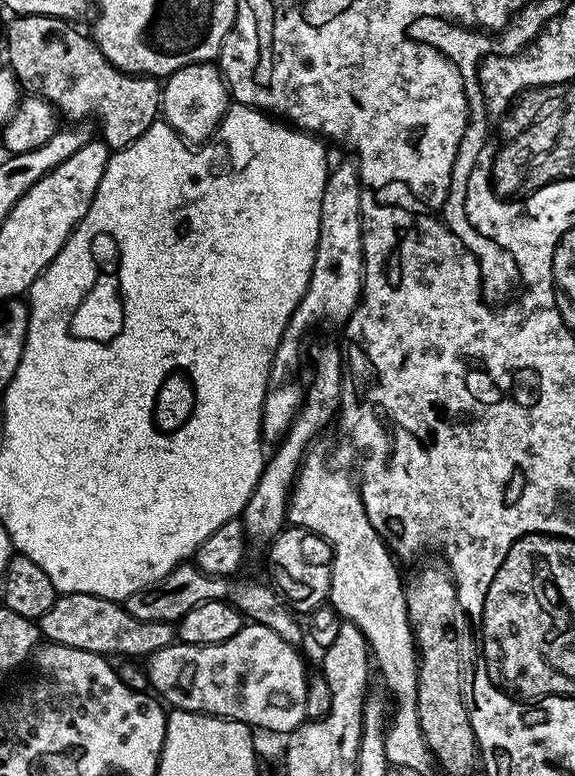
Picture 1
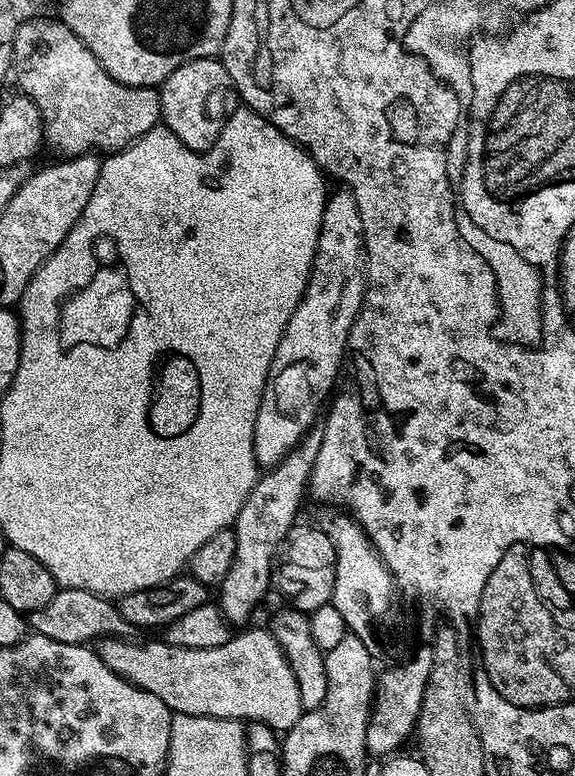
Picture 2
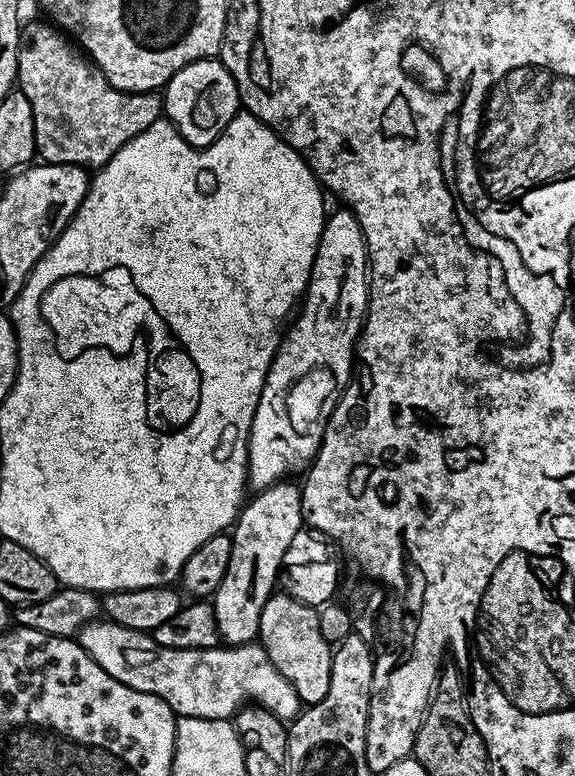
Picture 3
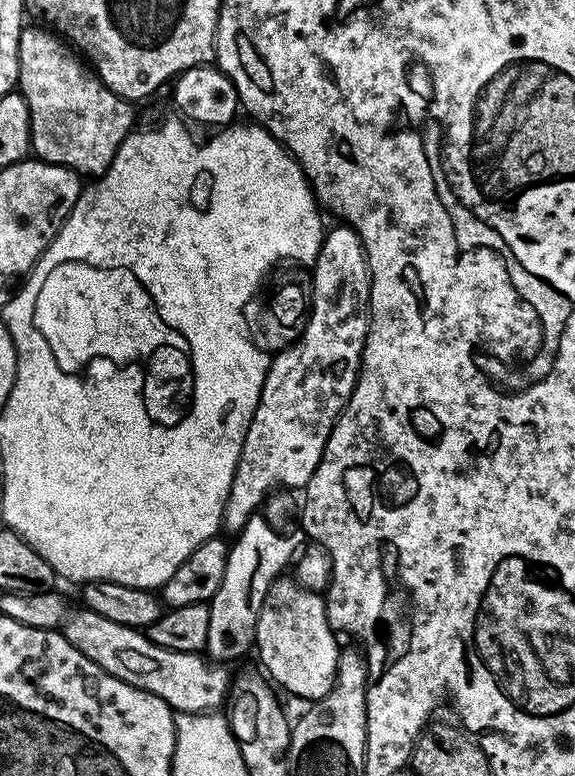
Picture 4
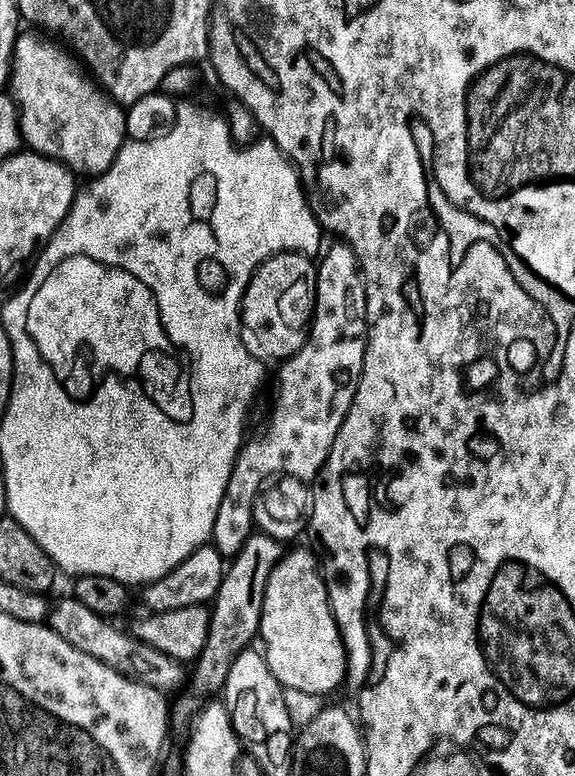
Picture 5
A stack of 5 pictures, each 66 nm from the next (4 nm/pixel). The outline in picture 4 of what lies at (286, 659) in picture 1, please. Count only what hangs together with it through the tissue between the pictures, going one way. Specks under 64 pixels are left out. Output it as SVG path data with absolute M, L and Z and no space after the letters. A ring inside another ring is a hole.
M83 606L77 608L77 612L76 609L69 611L62 625L66 642L70 642L74 650L82 650L82 654L86 654L90 662L102 666L106 674L114 674L114 678L162 698L180 714L211 712L219 709L223 700L225 703L229 699L230 675L225 665L213 662L199 652L166 650L150 642L141 629L118 626L118 622L110 622L102 618L102 614L94 614L94 610Z

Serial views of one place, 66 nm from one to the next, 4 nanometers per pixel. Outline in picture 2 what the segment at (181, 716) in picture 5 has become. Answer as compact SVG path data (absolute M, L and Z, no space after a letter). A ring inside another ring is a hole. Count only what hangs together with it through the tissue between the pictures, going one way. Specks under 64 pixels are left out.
M312 427L298 442L298 446L294 450L290 450L290 454L286 454L286 458L282 458L282 462L278 462L274 467L267 469L267 471L257 479L256 484L250 490L250 494L242 506L242 510L238 514L234 525L236 534L234 562L230 562L230 570L226 574L226 578L218 585L218 593L220 592L218 603L222 611L224 611L224 617L228 620L229 625L247 625L249 623L247 620L251 618L252 611L259 606L260 599L267 594L268 584L270 588L270 585L273 583L274 561L272 562L272 559L275 558L276 551L278 551L279 548L279 552L281 551L282 545L289 539L290 533L297 523L296 515L300 512L300 503L303 502L304 496L306 500L308 479L312 473L312 467L316 461L318 450L322 446L323 433L323 427Z

